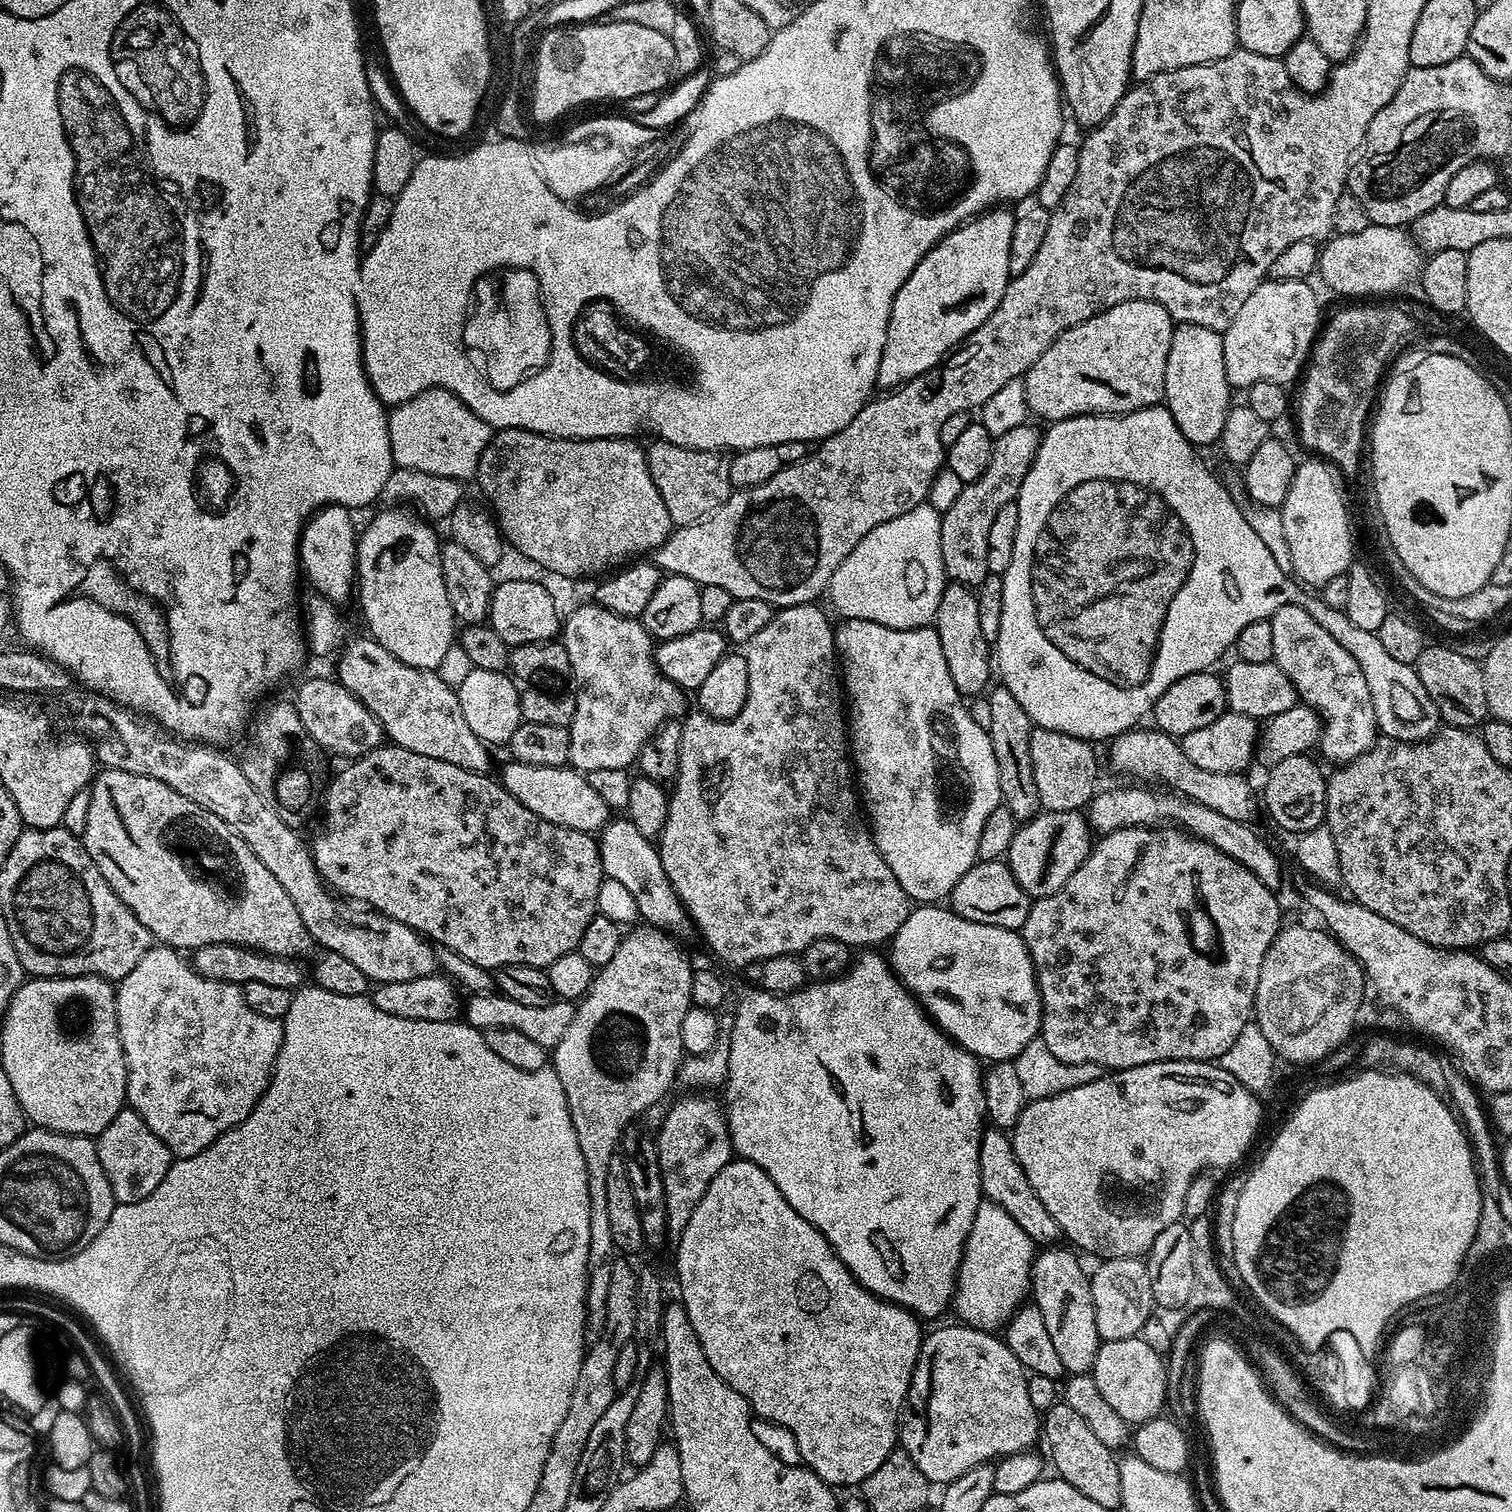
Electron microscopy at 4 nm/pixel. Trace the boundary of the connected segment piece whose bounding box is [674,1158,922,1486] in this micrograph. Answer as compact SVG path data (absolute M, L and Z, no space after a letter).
M733 1158L725 1168L718 1170L714 1182L702 1194L693 1210L686 1230L681 1234L676 1250L676 1276L680 1279L680 1296L686 1314L690 1314L690 1326L694 1326L694 1334L698 1334L698 1342L702 1342L702 1350L710 1362L710 1366L718 1374L718 1378L731 1386L735 1392L746 1398L749 1408L757 1417L769 1420L780 1428L785 1428L792 1435L796 1448L800 1451L803 1463L818 1478L826 1483L852 1484L859 1486L886 1458L898 1444L898 1425L902 1419L902 1409L908 1399L908 1387L914 1374L914 1366L920 1357L920 1341L922 1339L921 1321L901 1304L891 1304L881 1300L872 1292L867 1292L852 1277L852 1272L838 1258L838 1254L830 1246L827 1238L816 1229L770 1182L770 1178L754 1162L743 1158Z

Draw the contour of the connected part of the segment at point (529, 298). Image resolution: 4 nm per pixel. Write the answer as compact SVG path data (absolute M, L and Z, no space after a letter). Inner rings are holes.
M506 268L480 277L464 326L464 347L496 388L513 388L540 371L552 353L552 335L538 277L525 268Z

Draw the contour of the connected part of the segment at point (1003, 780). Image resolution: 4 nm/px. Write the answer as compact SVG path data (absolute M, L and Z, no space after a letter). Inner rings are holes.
M1003 686L993 687L988 696L988 720L986 727L990 746L994 746L994 758L998 758L998 786L1003 807L1014 814L1018 822L1031 820L1041 811L1038 786L1034 782L1034 765L1030 756L1030 740L1033 730L1032 719L1022 710L1018 698ZM993 691L993 692L992 692ZM992 692L992 693L991 693Z

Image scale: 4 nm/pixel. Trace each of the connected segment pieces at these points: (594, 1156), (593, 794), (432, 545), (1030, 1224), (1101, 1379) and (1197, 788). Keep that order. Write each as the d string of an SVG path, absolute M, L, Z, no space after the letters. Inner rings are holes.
M651 926L633 927L632 933L621 939L614 958L595 973L588 995L579 1001L572 1015L566 1034L551 1049L550 1064L558 1078L562 1078L562 1090L566 1090L566 1102L574 1132L578 1134L578 1146L588 1171L590 1194L590 1254L588 1255L588 1293L586 1294L586 1318L584 1319L585 1345L598 1342L606 1326L606 1297L610 1291L610 1270L618 1253L610 1231L610 1218L606 1214L606 1170L617 1155L624 1139L624 1131L633 1123L635 1116L648 1112L677 1083L680 1065L686 1059L682 1046L682 1018L691 1010L690 986L694 964L675 944L669 933Z
M512 760L505 766L504 773L499 773L498 779L507 792L526 806L526 810L534 810L538 818L546 818L546 822L554 822L554 826L596 834L610 823L608 803L594 786L590 786L587 775L571 766L530 766L521 760Z
M388 506L383 509L368 525L363 525L362 531L359 533L356 541L356 574L358 577L358 600L360 596L360 608L364 611L364 620L368 623L367 635L373 640L377 640L386 650L390 650L390 654L394 654L394 658L398 658L402 662L406 662L406 666L414 666L415 668L431 668L435 670L442 662L442 657L446 655L446 650L454 647L454 637L458 632L458 621L456 615L452 613L450 606L450 598L446 598L446 582L442 582L442 558L440 557L440 549L442 540L436 537L436 532L431 523L423 515L417 514L408 506Z
M985 1127L980 1145L978 1146L978 1174L980 1175L980 1190L987 1199L993 1200L1022 1230L1026 1230L1028 1237L1040 1246L1052 1246L1057 1243L1056 1236L1061 1235L1060 1228L1050 1218L1050 1210L1042 1206L1038 1194L1030 1186L1018 1158L1014 1154L1012 1137L1005 1129Z
M1139 1336L1121 1340L1105 1340L1100 1345L1090 1375L1096 1380L1102 1397L1126 1420L1139 1426L1165 1411L1165 1396L1169 1394L1165 1357L1154 1354Z
M1144 726L1123 732L1111 741L1112 749L1108 752L1108 760L1116 772L1125 772L1128 776L1137 776L1137 781L1161 780L1161 785L1171 791L1188 797L1202 806L1210 806L1210 810L1218 810L1226 814L1226 818L1234 818L1243 824L1255 821L1258 812L1258 796L1252 793L1252 784L1247 775L1238 772L1219 772L1218 770L1202 770L1202 766L1194 766L1190 758L1186 758L1183 747L1173 737L1159 730L1147 732Z

